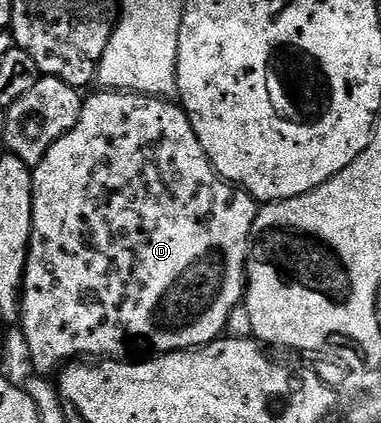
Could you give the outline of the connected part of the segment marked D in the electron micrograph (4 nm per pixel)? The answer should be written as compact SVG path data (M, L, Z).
M107 90L106 92L99 93L103 94L95 94L92 98L88 97L84 101L79 123L65 136L61 136L61 140L57 140L57 144L53 144L53 148L49 148L49 152L45 152L45 160L41 160L41 164L33 167L31 175L33 220L31 221L31 243L27 249L27 263L23 273L23 296L19 300L18 325L20 327L23 326L23 338L27 341L27 350L31 353L32 364L35 365L34 373L39 376L50 375L50 370L52 372L58 371L60 367L70 363L72 360L123 360L130 355L127 354L130 350L151 350L147 352L161 355L172 354L178 350L197 350L208 346L211 342L216 342L217 339L224 337L227 321L229 320L229 312L233 312L233 308L241 305L245 298L247 288L247 253L251 251L251 233L253 232L255 218L261 209L260 203L252 198L246 190L236 189L230 182L224 182L220 178L217 171L213 168L209 156L205 156L205 148L201 148L201 140L197 140L197 132L193 132L193 124L189 120L187 113L183 111L182 105L165 98L152 98L150 94L133 94L118 90Z

